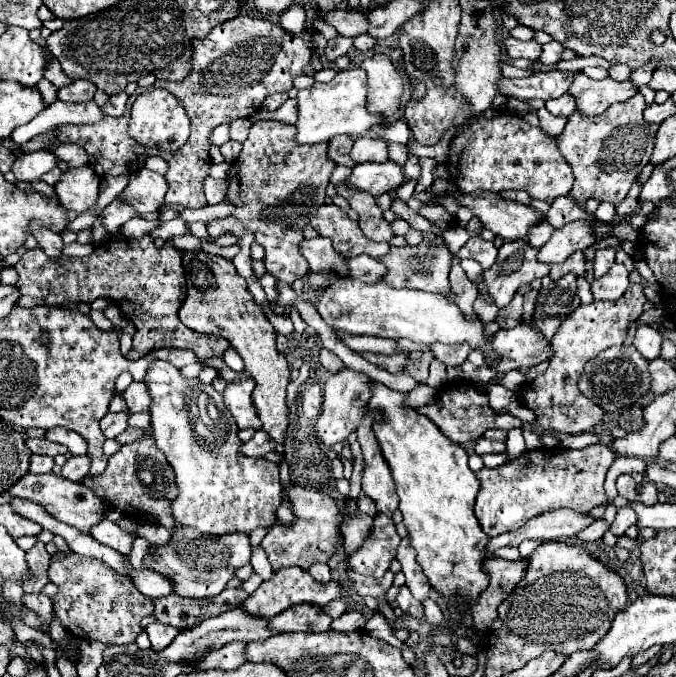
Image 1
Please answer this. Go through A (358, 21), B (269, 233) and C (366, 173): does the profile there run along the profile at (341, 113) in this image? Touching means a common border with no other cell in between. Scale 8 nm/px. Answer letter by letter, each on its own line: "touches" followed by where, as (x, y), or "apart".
A: apart
B: touches (306, 143)
C: apart

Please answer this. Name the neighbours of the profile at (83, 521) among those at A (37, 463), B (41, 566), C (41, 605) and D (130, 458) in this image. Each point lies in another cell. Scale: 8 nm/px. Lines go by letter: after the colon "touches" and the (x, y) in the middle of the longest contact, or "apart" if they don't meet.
A: touches (39, 473)
B: apart
C: apart
D: touches (87, 487)

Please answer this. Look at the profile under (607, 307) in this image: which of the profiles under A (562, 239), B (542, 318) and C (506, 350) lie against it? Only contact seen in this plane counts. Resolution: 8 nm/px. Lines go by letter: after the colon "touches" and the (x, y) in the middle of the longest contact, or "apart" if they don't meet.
A: apart
B: touches (562, 320)
C: touches (551, 349)

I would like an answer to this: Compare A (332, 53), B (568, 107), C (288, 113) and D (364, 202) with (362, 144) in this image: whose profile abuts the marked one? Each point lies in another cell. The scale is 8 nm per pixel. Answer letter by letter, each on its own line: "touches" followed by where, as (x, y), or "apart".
A: apart
B: apart
C: apart
D: apart

